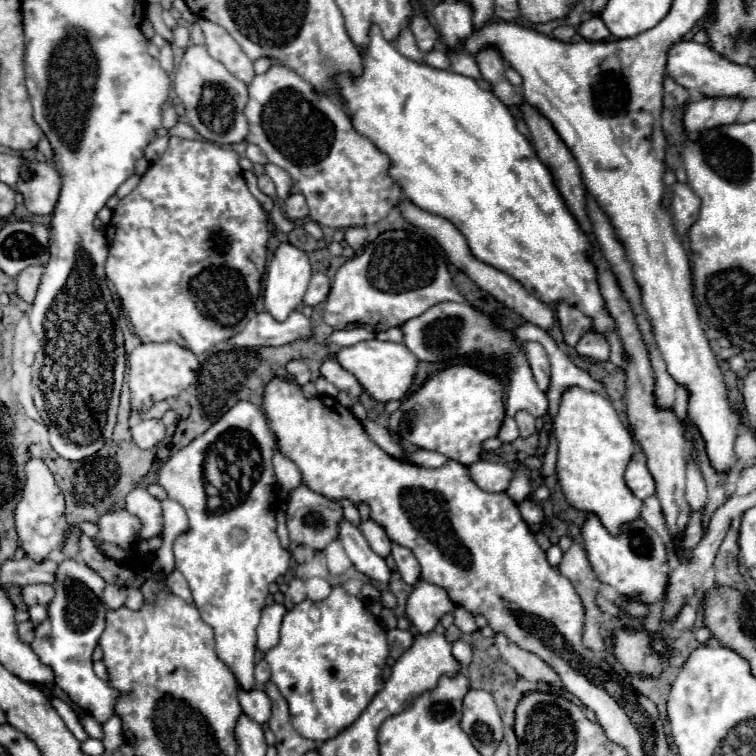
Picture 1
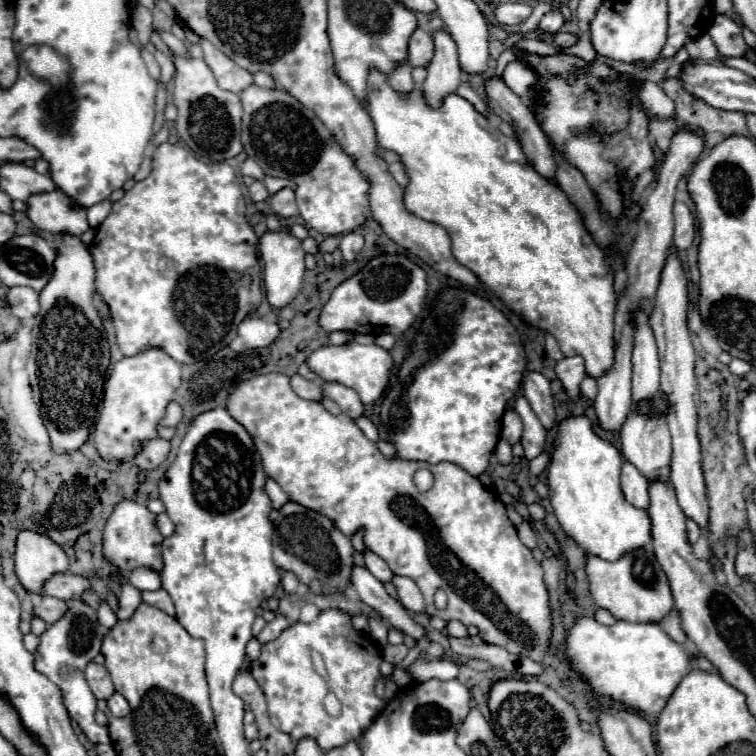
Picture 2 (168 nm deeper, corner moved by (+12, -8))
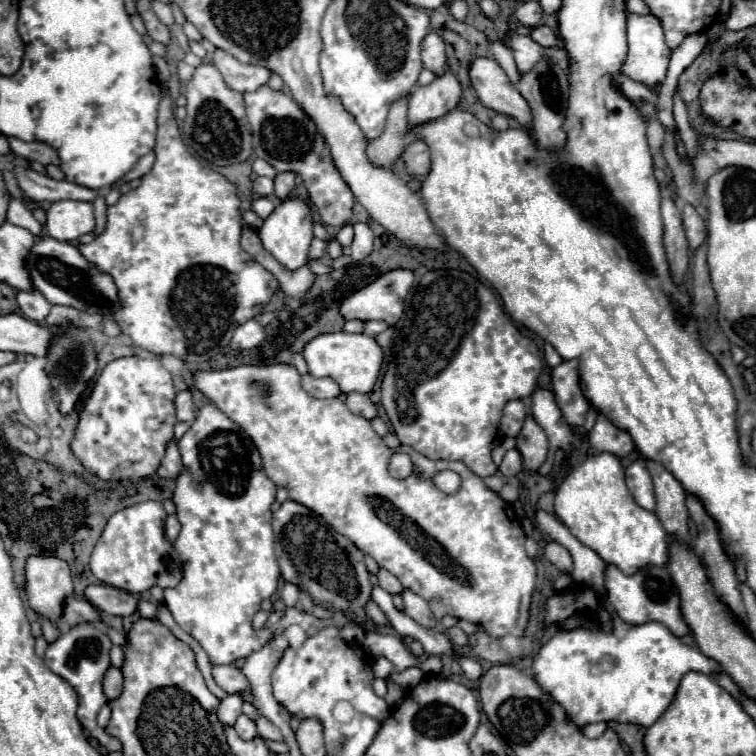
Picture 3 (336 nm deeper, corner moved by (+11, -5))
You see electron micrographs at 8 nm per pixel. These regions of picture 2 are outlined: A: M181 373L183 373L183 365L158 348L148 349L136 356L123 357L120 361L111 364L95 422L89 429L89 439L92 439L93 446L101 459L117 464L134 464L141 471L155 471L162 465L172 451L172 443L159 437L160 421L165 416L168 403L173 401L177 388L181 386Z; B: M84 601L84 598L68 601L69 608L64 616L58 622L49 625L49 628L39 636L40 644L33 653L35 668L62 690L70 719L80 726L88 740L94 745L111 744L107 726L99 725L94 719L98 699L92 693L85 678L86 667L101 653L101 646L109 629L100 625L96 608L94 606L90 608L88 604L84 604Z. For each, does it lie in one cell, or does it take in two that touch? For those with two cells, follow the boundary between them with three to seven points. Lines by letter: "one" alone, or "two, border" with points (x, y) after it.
A: two, border (158, 437), (150, 439), (137, 452), (132, 463)
B: one

